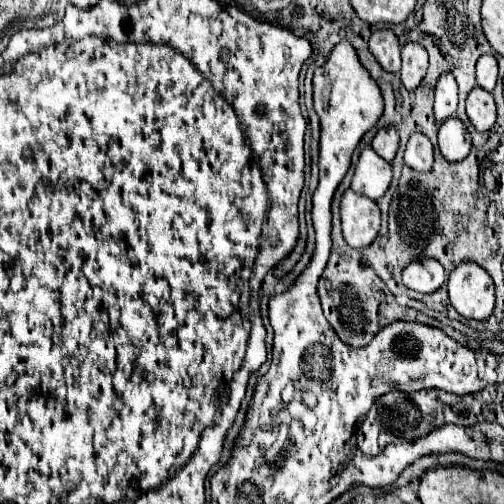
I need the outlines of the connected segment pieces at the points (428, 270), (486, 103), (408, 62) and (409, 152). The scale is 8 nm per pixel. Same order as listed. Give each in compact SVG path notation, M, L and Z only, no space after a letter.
M420 259L408 265L402 273L402 281L408 289L418 293L434 293L446 281L444 267L432 259Z
M476 87L466 99L466 113L476 131L488 131L496 123L496 103L492 93Z
M406 43L402 47L402 85L412 93L424 79L428 69L428 53L418 43Z
M414 133L406 145L404 161L416 171L430 171L434 163L434 147L430 139L422 133Z

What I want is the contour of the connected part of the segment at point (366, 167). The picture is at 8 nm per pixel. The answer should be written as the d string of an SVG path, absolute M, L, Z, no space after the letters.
M366 147L360 153L360 161L356 165L352 177L352 189L376 201L386 193L390 181L392 181L392 165L384 161L380 155L376 155L372 147Z

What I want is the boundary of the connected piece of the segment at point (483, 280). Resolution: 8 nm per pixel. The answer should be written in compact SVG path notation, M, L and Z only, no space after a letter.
M478 263L458 265L448 277L452 307L466 319L486 321L494 311L494 281Z

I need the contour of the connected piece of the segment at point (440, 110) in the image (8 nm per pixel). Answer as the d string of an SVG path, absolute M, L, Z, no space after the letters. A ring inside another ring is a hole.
M444 75L438 79L438 85L436 85L436 99L434 99L436 125L442 125L446 119L454 117L456 107L458 107L456 79L452 75Z

